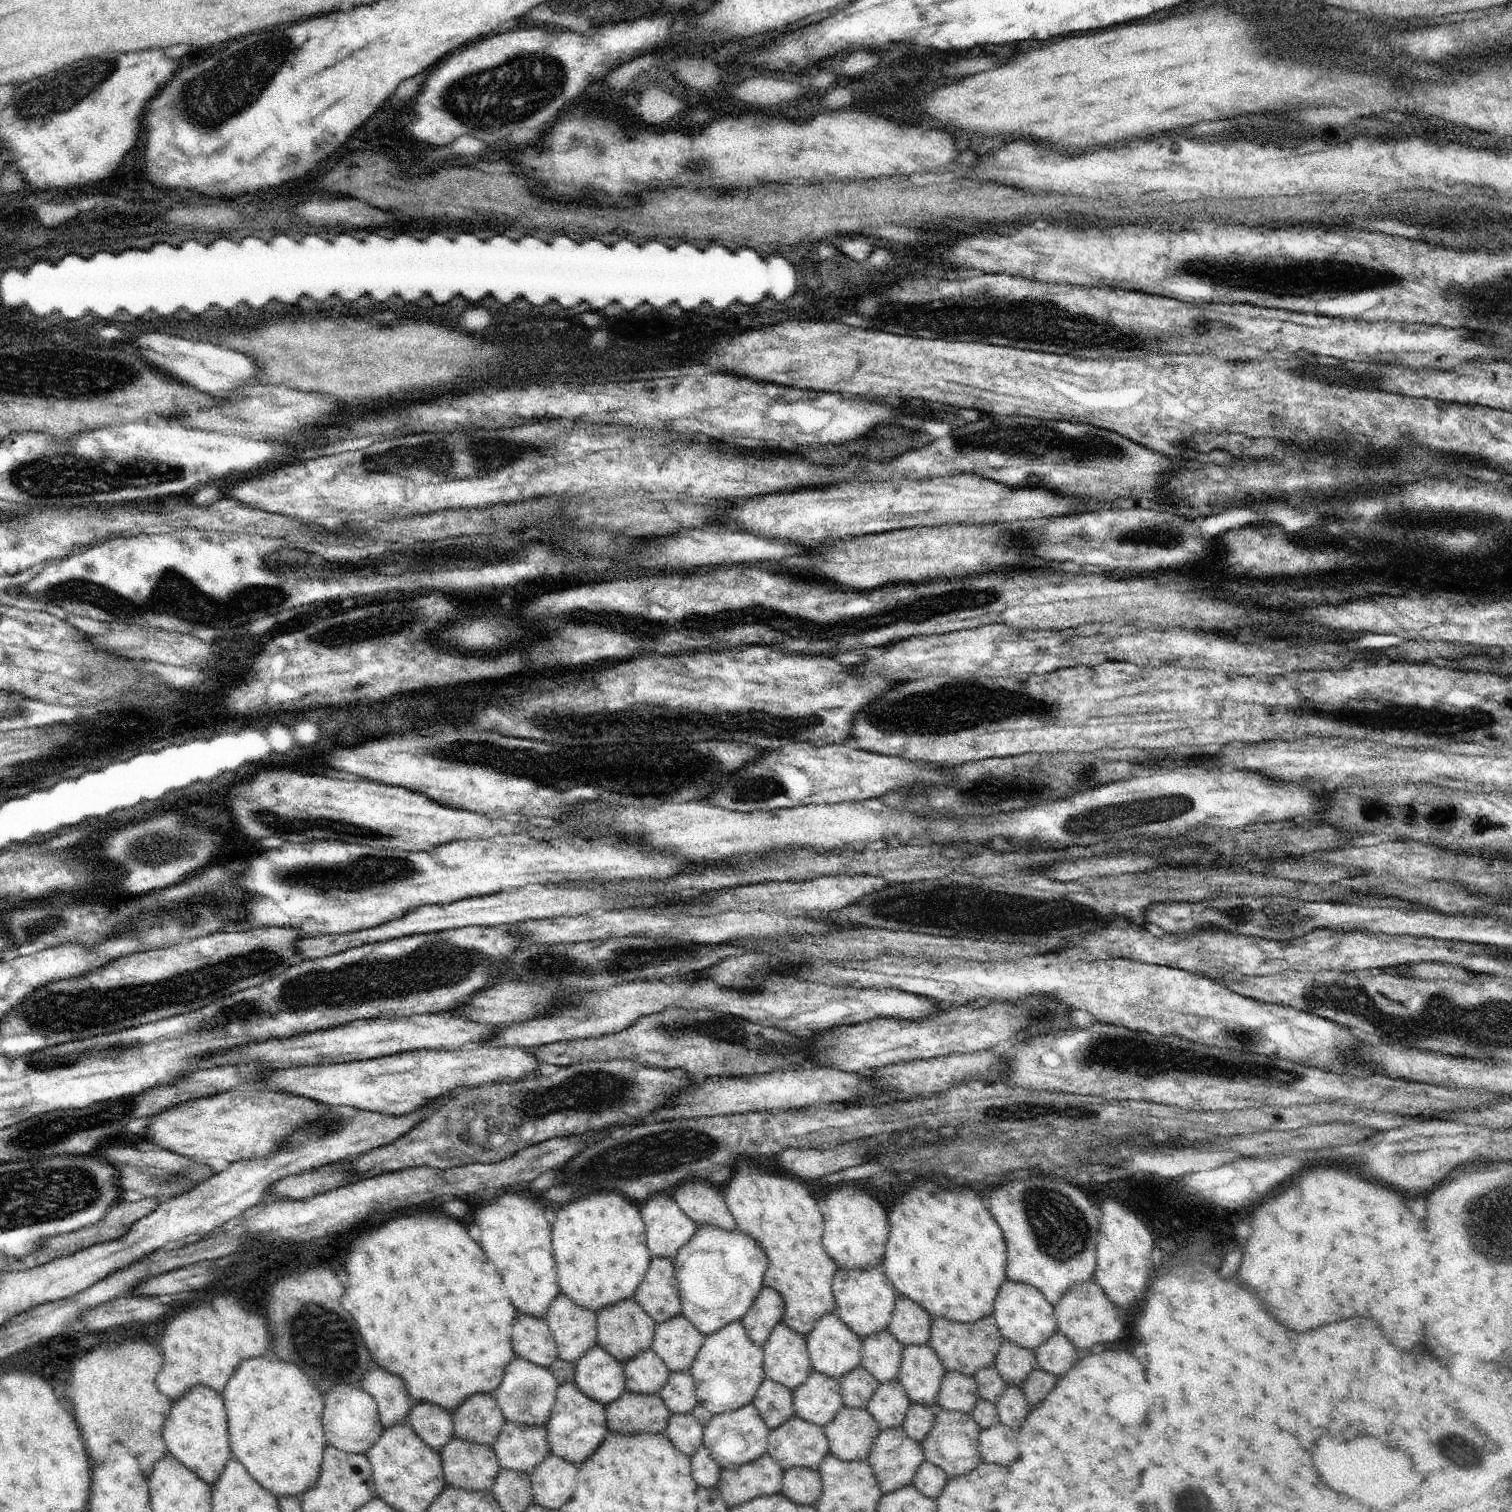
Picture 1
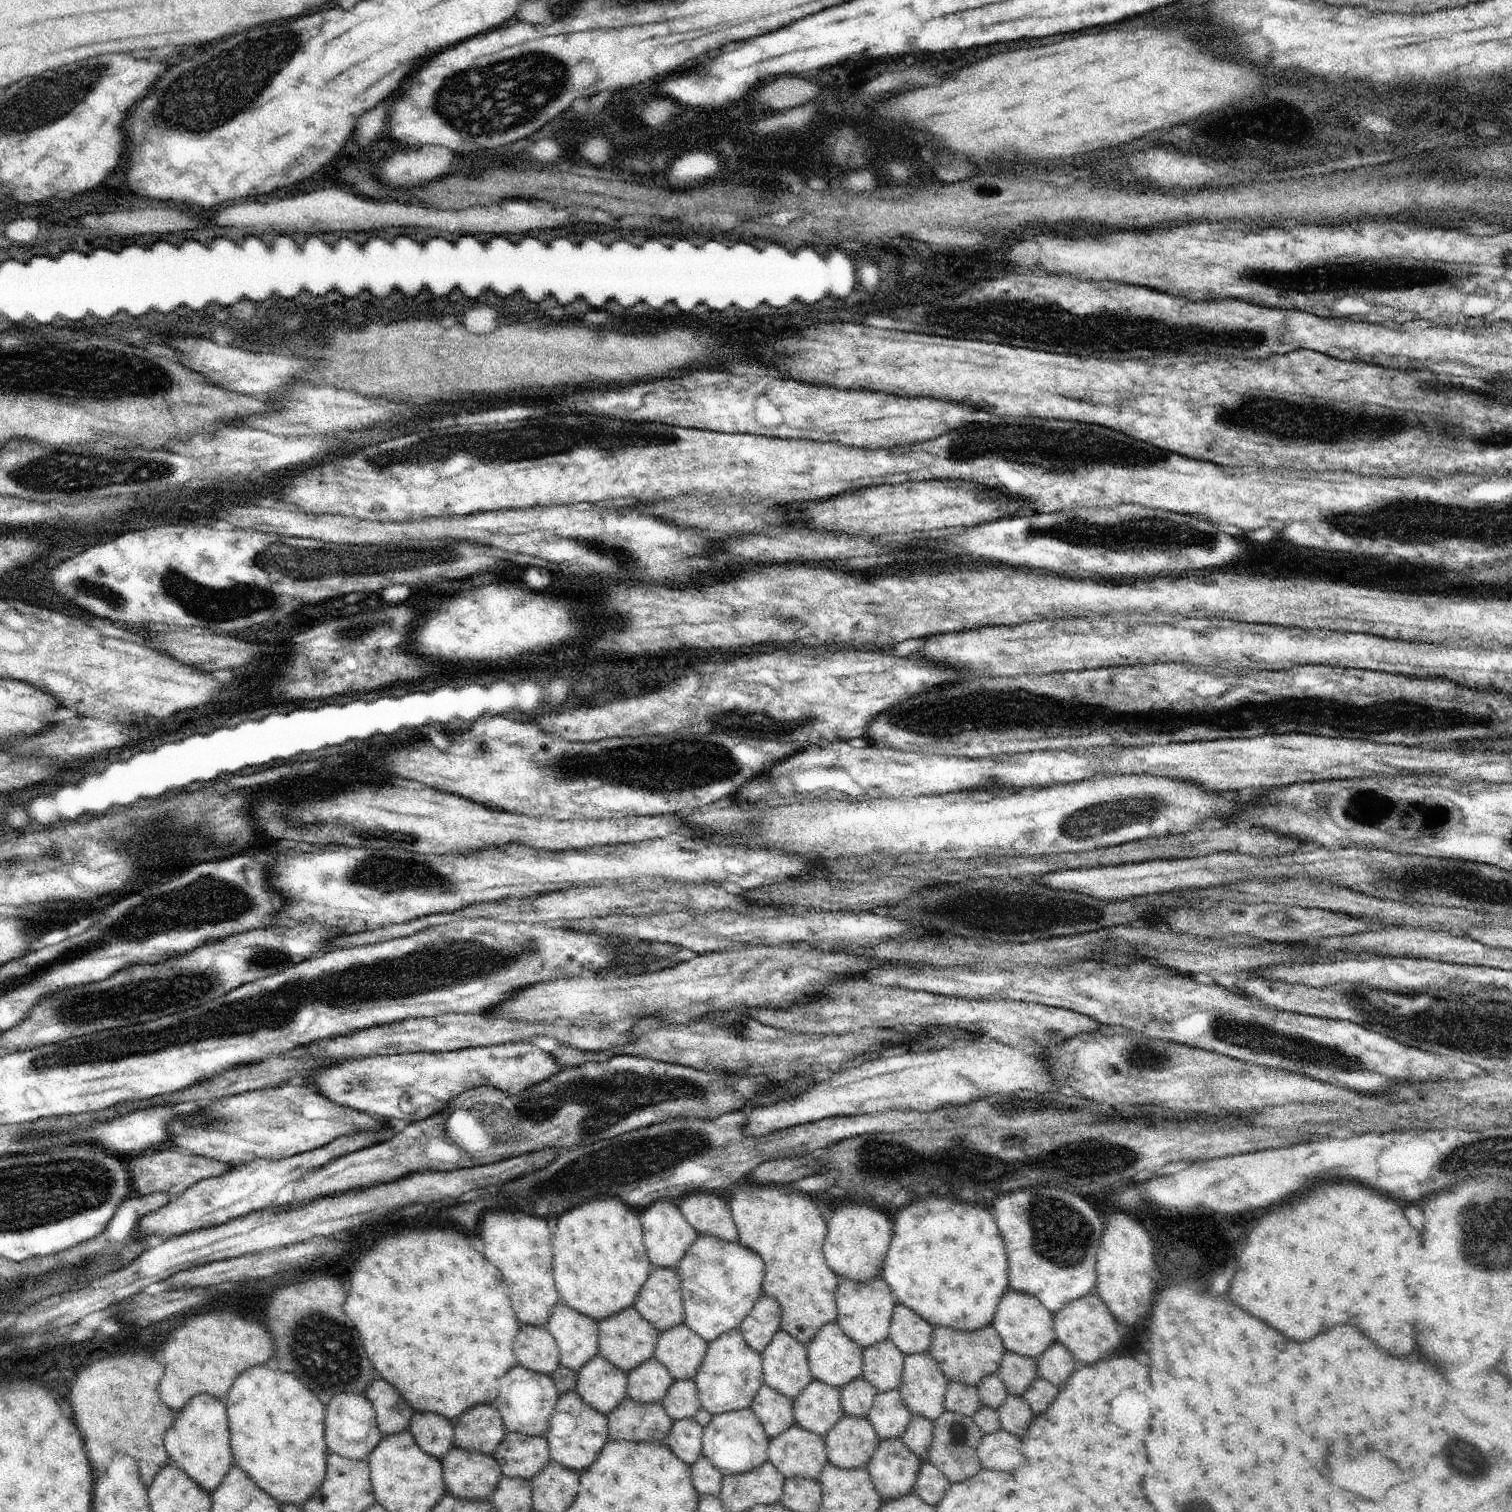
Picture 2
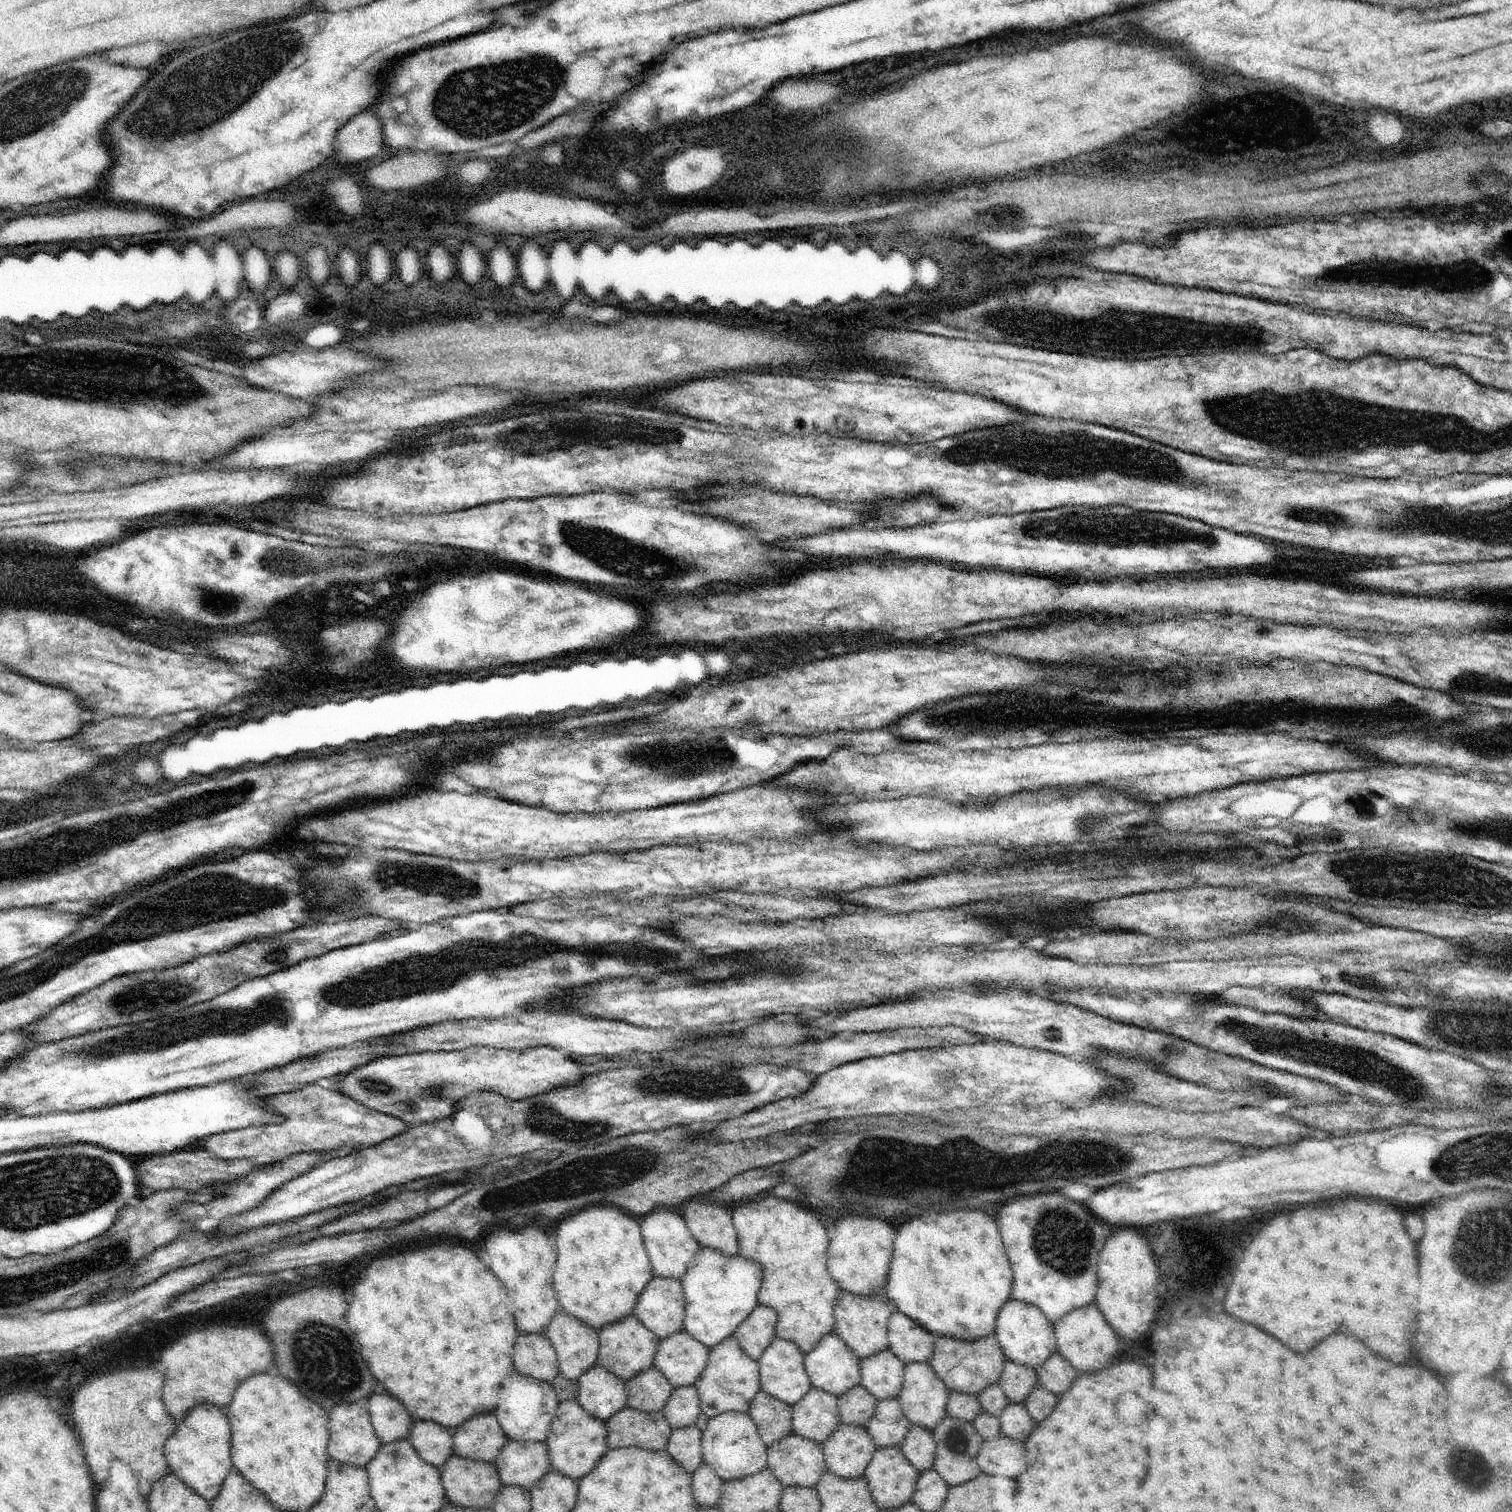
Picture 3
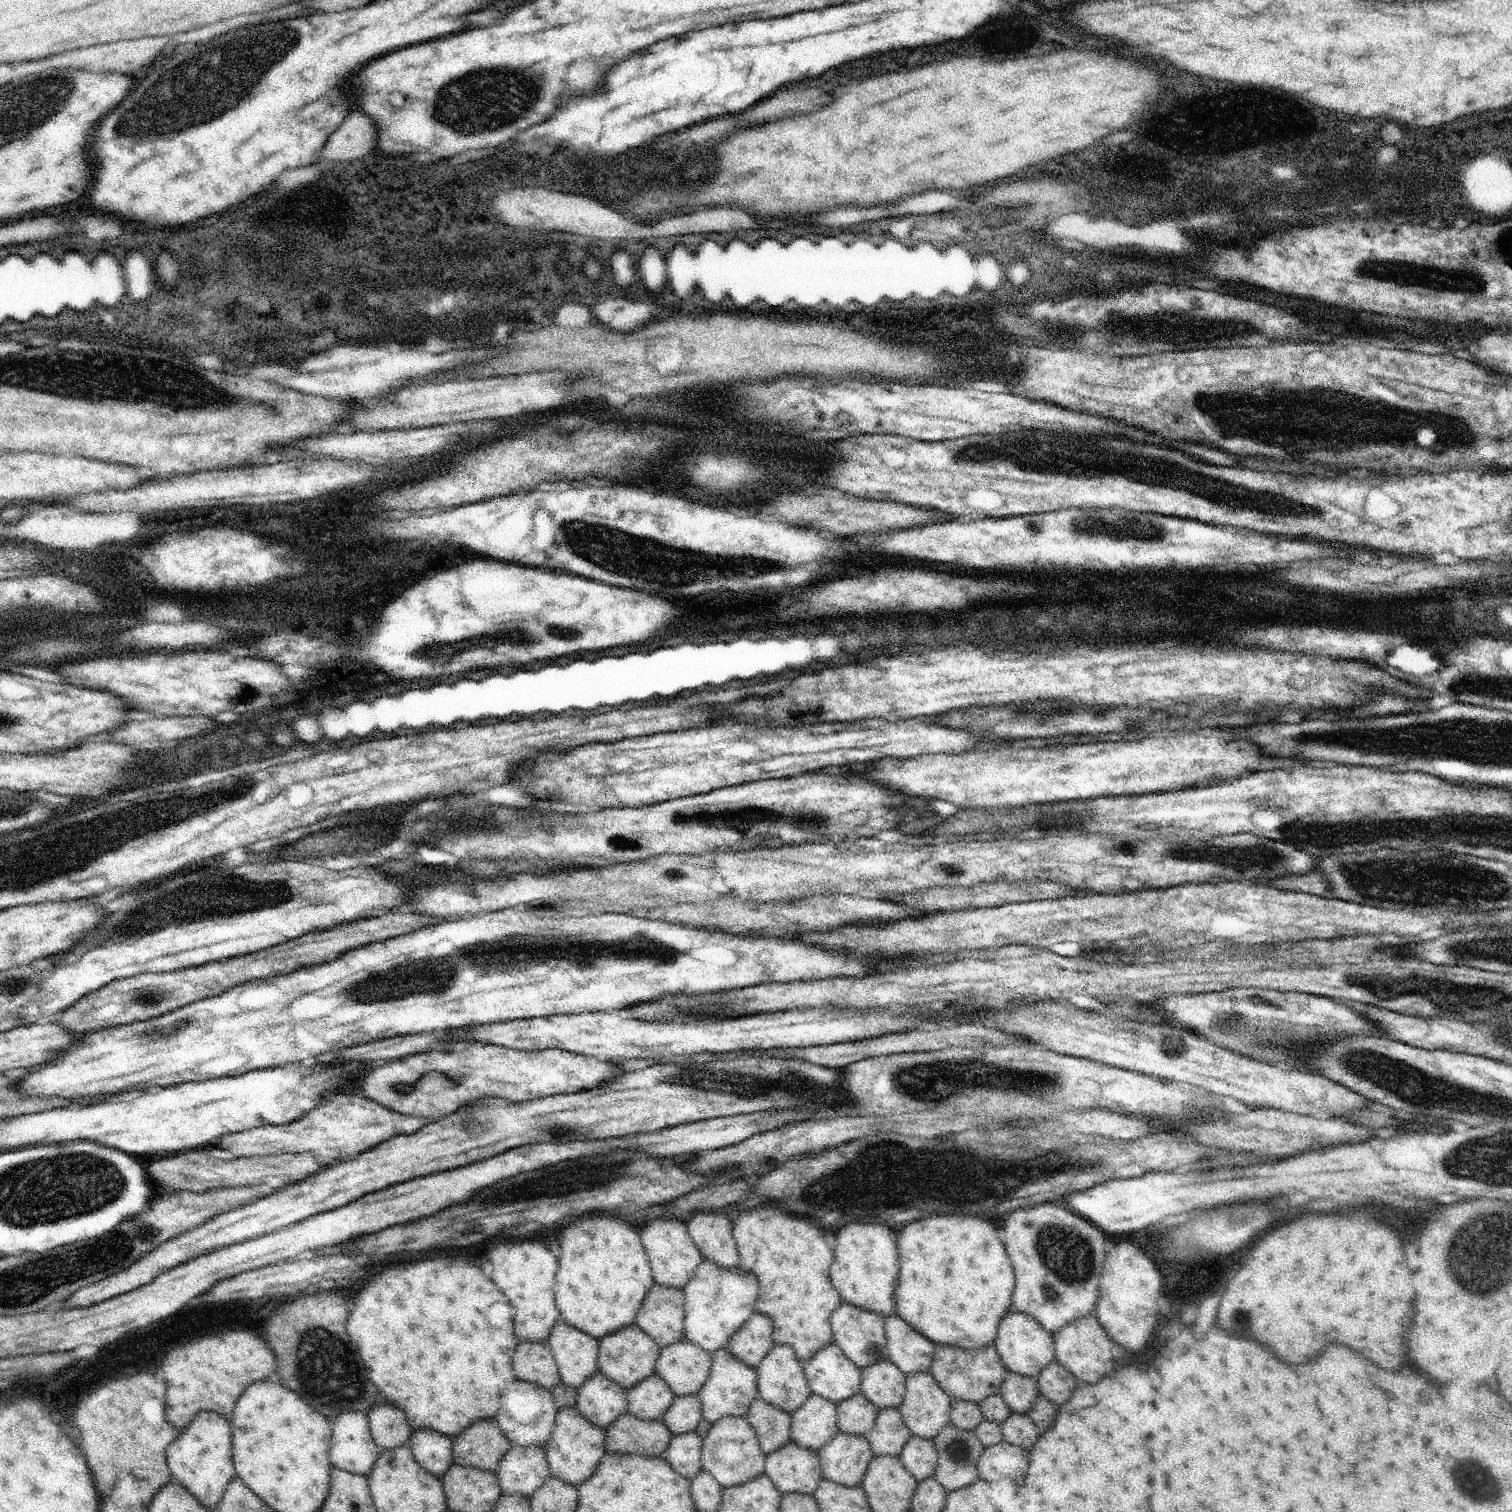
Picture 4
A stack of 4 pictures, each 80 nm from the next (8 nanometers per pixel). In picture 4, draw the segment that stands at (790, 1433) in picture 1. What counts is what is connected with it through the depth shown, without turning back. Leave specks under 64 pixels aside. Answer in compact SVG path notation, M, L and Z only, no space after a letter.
M789 1441L767 1455L765 1474L783 1495L814 1495L823 1479L819 1452Z

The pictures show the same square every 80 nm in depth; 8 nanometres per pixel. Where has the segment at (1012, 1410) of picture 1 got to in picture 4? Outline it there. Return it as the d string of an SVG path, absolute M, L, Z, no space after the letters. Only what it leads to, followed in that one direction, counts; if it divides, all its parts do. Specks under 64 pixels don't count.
M1011 1413L1000 1426L1003 1441L1008 1442L1012 1446L1020 1446L1022 1450L1028 1452L1040 1436L1037 1426L1027 1413Z

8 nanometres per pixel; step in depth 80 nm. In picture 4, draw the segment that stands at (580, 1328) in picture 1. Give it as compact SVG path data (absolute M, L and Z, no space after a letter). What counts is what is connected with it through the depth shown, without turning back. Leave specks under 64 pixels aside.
M559 1320L547 1340L558 1366L561 1383L580 1390L582 1384L598 1374L599 1340Z

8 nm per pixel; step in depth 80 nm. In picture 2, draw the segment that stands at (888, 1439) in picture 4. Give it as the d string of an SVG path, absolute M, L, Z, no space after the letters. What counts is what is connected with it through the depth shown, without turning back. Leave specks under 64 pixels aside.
M896 1387L876 1395L872 1408L869 1408L867 1419L874 1425L882 1440L902 1436L911 1415L909 1406Z

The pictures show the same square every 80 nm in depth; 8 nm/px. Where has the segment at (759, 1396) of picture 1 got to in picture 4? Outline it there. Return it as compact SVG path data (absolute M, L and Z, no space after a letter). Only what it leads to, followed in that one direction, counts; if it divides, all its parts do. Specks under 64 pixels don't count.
M760 1398L752 1402L746 1420L754 1428L760 1448L766 1456L791 1441L791 1415Z

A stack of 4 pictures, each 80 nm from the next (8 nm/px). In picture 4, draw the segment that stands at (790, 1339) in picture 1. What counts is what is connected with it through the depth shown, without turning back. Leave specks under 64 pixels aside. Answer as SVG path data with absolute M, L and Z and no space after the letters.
M773 1346L756 1369L757 1398L792 1415L811 1396L803 1366L804 1363L796 1358L792 1346Z

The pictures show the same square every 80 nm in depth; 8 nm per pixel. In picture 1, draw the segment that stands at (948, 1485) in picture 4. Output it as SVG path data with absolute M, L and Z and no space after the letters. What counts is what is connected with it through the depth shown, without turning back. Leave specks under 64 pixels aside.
M939 1408L932 1430L921 1442L925 1460L939 1466L950 1478L962 1476L983 1462L979 1453L980 1433L980 1425L970 1414Z

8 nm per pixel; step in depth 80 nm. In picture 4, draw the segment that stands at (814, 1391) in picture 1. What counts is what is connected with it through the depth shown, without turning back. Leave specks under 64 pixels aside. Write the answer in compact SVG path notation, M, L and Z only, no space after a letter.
M811 1396L791 1415L790 1438L794 1444L819 1452L838 1434L837 1406Z

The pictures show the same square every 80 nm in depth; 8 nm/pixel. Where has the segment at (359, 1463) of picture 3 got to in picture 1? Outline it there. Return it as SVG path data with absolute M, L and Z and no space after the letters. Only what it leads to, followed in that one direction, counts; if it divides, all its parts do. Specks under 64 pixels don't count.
M340 1383L325 1394L324 1416L322 1416L324 1438L328 1445L344 1452L366 1454L380 1438L383 1424L379 1417L376 1400L360 1386Z

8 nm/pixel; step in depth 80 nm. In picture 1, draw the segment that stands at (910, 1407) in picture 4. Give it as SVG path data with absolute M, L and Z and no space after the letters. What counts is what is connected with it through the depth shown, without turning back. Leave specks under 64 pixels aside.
M929 1343L919 1345L908 1345L903 1348L898 1380L905 1388L905 1393L910 1397L912 1403L919 1402L925 1405L937 1405L936 1397L940 1390L945 1366L941 1358Z

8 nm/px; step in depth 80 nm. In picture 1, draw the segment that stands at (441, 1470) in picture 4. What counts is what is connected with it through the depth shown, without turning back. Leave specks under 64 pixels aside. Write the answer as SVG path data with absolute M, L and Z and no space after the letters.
M432 1402L413 1406L408 1419L413 1431L434 1450L442 1448L454 1436L453 1415Z

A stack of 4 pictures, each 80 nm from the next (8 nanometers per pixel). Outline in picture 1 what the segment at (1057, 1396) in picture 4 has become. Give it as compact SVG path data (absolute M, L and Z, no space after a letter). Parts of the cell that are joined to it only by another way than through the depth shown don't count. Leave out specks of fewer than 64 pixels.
M1056 1330L1043 1345L1034 1350L1039 1367L1060 1378L1066 1374L1078 1360L1079 1350Z

